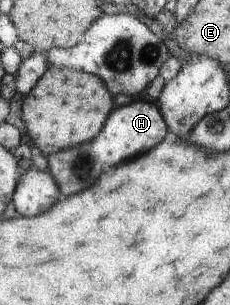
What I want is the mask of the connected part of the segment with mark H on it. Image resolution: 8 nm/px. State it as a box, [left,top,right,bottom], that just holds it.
[47,101,168,196]

